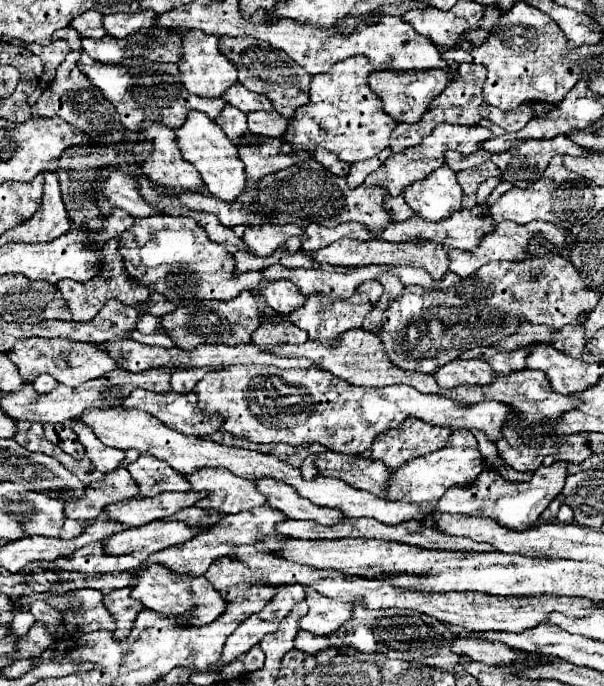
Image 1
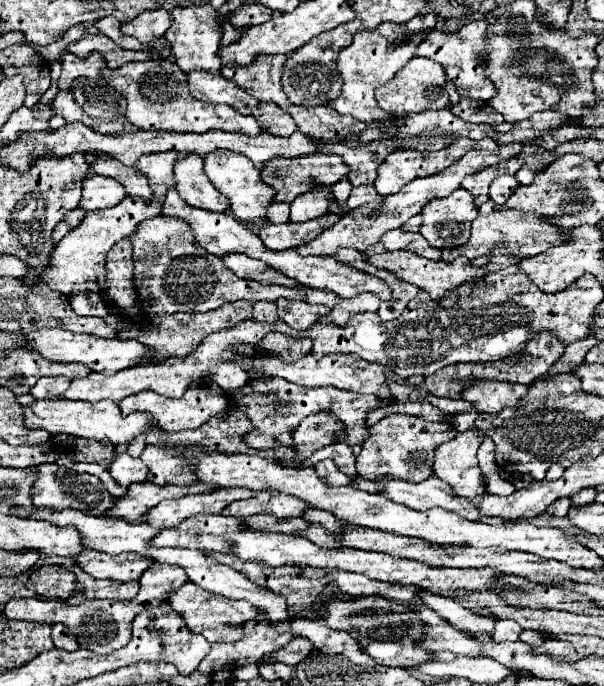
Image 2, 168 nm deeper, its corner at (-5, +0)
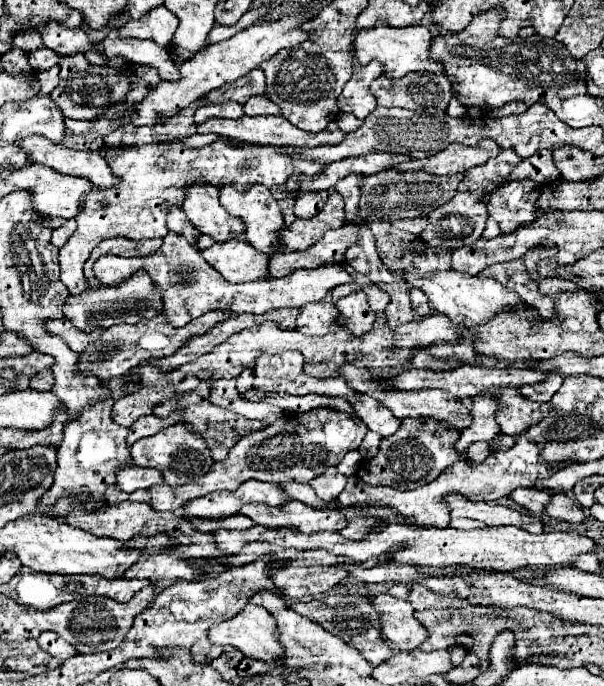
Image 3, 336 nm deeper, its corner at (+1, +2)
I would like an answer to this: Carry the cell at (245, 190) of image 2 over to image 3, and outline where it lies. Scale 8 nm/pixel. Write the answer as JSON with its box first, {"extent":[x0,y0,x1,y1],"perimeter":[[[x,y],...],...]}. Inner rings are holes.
{"extent":[219,185,287,255],"perimeter":[[[227,185],[227,187],[221,187],[219,189],[219,199],[221,199],[221,205],[233,215],[233,217],[239,217],[245,225],[247,225],[247,231],[245,231],[245,237],[247,241],[263,251],[265,255],[273,255],[273,251],[287,251],[285,247],[281,247],[277,241],[279,241],[279,231],[285,227],[283,223],[283,211],[279,209],[277,201],[273,199],[271,191],[267,187],[261,187],[261,185],[255,185],[255,187],[249,187],[249,191],[237,191],[233,185]]]}

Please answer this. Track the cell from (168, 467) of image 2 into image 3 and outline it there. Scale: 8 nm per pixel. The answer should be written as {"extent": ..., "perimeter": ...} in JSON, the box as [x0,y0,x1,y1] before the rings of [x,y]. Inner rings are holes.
{"extent":[131,423,213,485],"perimeter":[[[175,423],[175,425],[159,431],[157,435],[151,435],[147,439],[139,439],[131,447],[131,455],[133,455],[137,465],[159,469],[165,477],[165,483],[169,483],[169,485],[191,483],[193,479],[205,475],[205,471],[209,471],[209,467],[213,465],[213,457],[209,453],[205,439],[187,423]]]}

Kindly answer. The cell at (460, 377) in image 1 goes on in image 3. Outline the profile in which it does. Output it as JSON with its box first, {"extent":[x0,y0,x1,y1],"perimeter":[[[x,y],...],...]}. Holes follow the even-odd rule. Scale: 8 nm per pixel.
{"extent":[493,387,551,435],"perimeter":[[[513,387],[493,391],[499,393],[501,409],[497,411],[497,423],[501,425],[501,431],[505,435],[521,435],[525,429],[539,423],[551,411],[551,403],[533,403],[517,395],[517,389]]]}

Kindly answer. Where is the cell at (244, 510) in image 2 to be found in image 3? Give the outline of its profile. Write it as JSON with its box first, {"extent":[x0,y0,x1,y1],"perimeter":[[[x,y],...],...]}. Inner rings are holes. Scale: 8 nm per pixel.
{"extent":[241,501,347,533],"perimeter":[[[291,501],[283,507],[265,507],[265,505],[245,505],[241,509],[255,525],[267,529],[281,529],[289,527],[301,533],[315,533],[315,531],[341,531],[347,527],[347,517],[333,511],[327,513],[323,509],[309,507],[301,501]]]}

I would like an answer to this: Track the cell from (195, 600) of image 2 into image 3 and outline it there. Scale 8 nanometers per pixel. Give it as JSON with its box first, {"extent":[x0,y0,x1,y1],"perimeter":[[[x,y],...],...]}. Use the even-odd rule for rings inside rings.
{"extent":[209,603,285,667],"perimeter":[[[249,603],[249,607],[245,607],[233,619],[223,621],[223,623],[217,623],[209,631],[209,639],[211,639],[211,643],[239,649],[241,653],[245,653],[245,655],[249,655],[253,659],[261,659],[261,661],[269,661],[269,663],[275,661],[275,663],[279,663],[279,667],[285,667],[285,649],[281,647],[281,641],[279,641],[277,621],[263,607],[257,607],[257,605],[251,605]]]}

